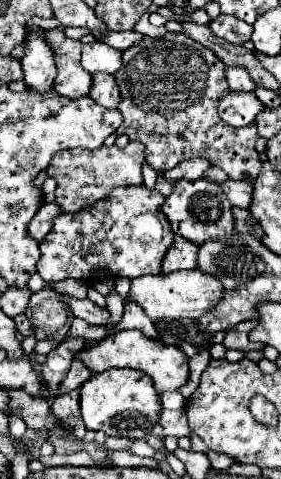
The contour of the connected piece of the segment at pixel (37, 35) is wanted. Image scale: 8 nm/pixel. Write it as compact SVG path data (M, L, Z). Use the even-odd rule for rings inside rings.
M32 29L26 41L26 53L22 57L24 83L36 93L48 93L56 77L56 65L50 47L44 41L42 29Z

